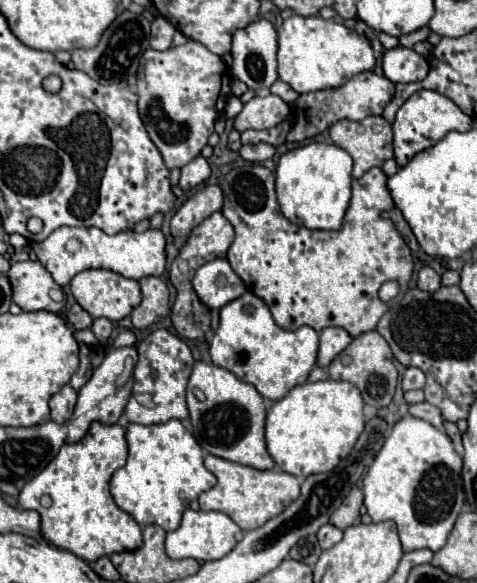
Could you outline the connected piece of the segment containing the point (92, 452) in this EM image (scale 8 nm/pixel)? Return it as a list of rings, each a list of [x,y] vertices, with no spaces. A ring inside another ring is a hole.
[[[95,422],[87,436],[77,444],[65,444],[59,454],[19,492],[19,506],[35,510],[41,516],[41,534],[57,548],[69,550],[85,562],[93,564],[101,556],[115,552],[137,550],[141,540],[139,524],[123,510],[119,510],[109,494],[109,478],[127,460],[125,430],[119,424],[103,426]],[[47,494],[53,504],[43,508],[39,498]]]

